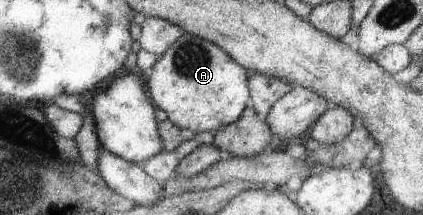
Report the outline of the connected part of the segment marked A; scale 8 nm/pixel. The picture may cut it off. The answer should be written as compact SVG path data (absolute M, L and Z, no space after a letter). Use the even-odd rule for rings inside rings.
M190 33L167 49L146 82L153 106L165 111L177 127L191 129L197 134L203 131L213 134L235 123L247 109L247 101L252 99L249 69L220 45Z

